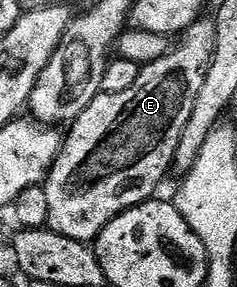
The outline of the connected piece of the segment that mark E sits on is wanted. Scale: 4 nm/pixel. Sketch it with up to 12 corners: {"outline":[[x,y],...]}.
{"outline":[[195,21],[68,128],[48,230],[92,244],[158,194],[215,53]]}

